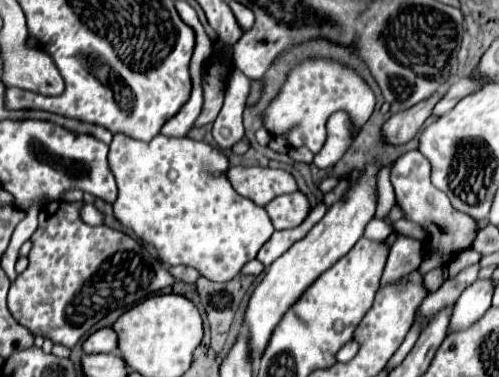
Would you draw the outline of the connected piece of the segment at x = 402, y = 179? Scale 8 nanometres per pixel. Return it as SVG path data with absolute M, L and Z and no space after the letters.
M415 149L401 155L393 169L391 169L391 183L397 193L397 205L403 207L407 213L407 219L419 223L427 235L429 235L429 247L431 251L441 251L445 257L445 263L451 261L461 251L469 249L475 239L475 225L471 217L465 217L463 213L457 213L445 193L441 193L431 183L431 165L429 161Z

